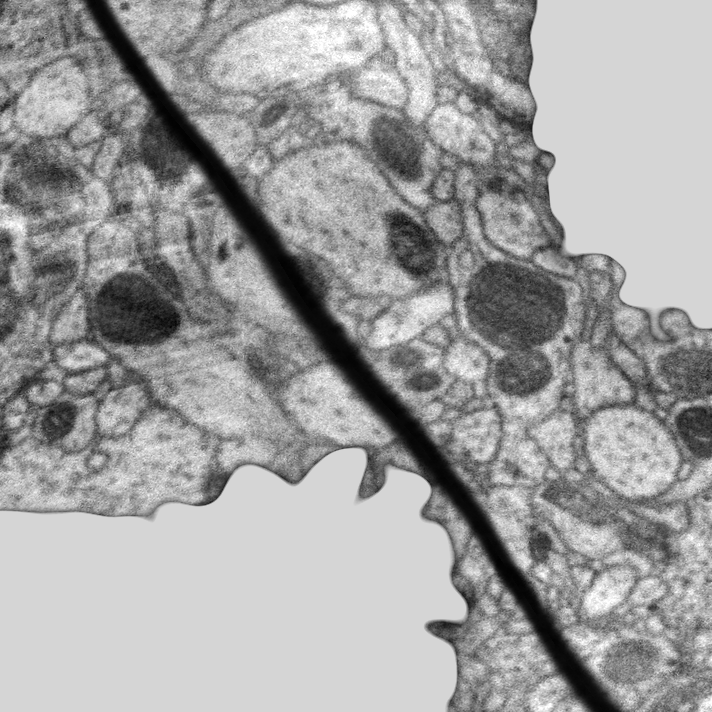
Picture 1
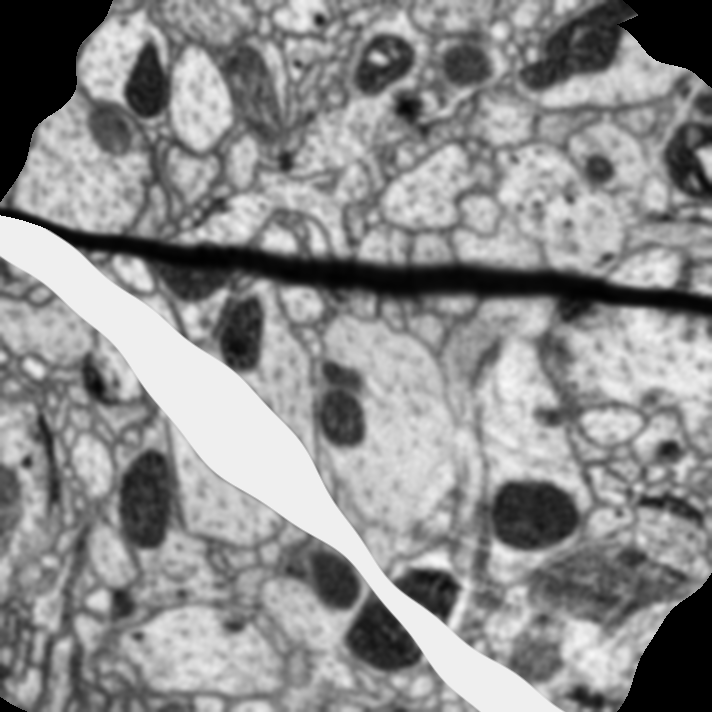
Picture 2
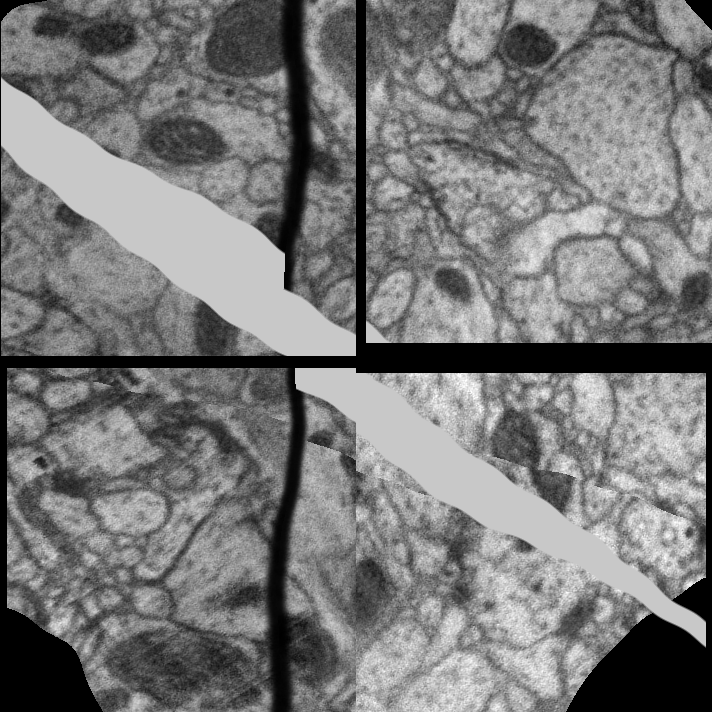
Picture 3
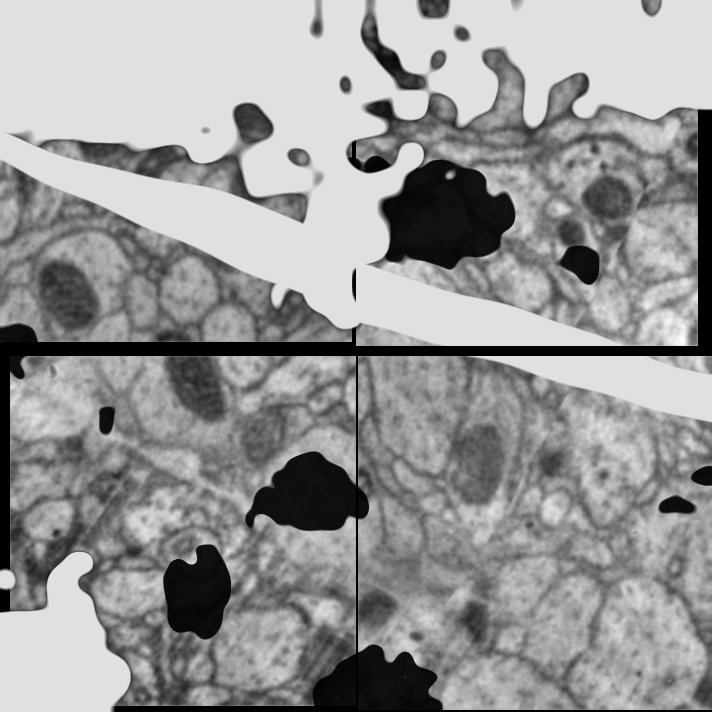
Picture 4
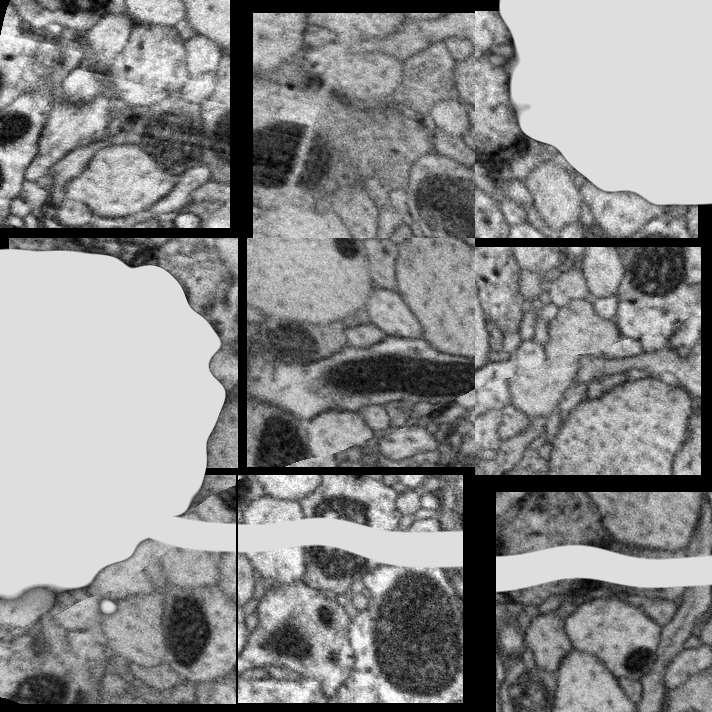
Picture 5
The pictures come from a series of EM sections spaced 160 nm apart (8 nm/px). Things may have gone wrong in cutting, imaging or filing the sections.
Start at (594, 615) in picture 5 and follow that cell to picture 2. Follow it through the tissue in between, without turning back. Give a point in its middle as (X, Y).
(127, 61)

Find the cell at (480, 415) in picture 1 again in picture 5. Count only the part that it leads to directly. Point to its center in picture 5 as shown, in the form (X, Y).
(405, 440)

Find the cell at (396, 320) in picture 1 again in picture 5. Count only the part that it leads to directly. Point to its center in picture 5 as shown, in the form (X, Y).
(386, 311)

